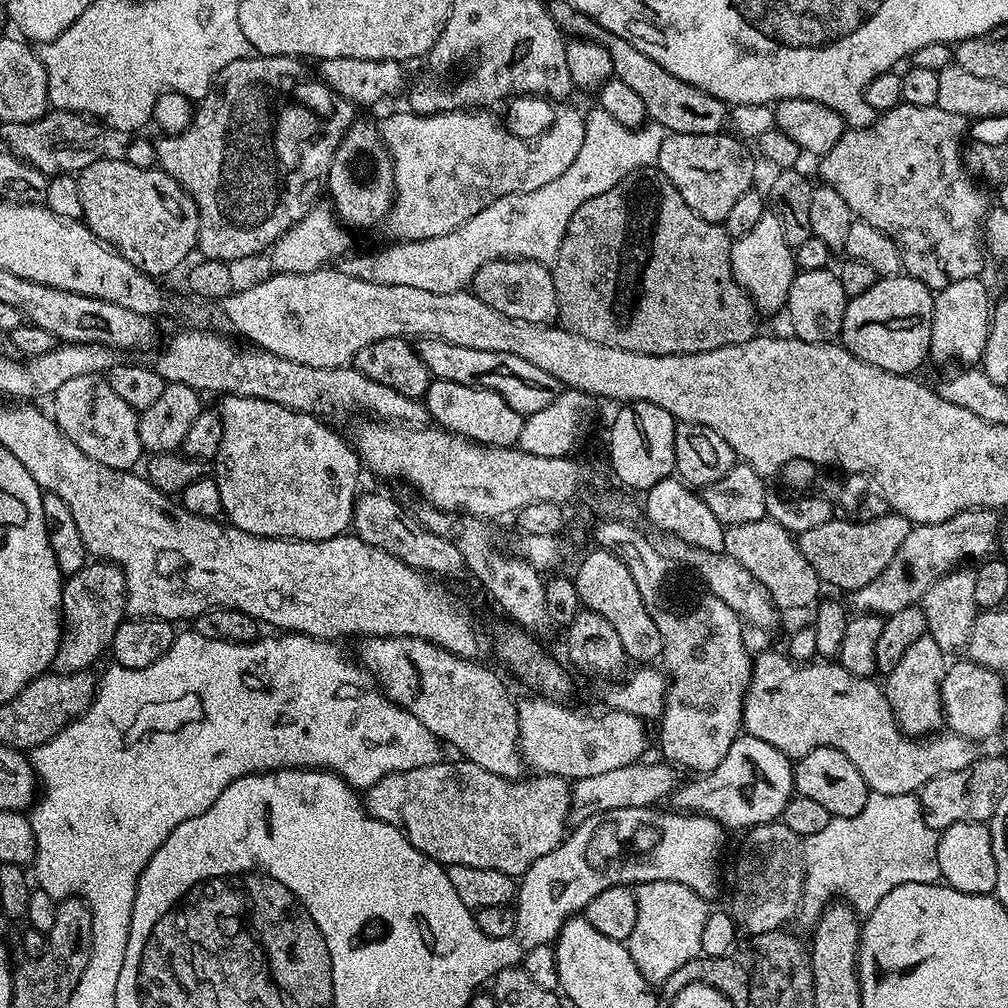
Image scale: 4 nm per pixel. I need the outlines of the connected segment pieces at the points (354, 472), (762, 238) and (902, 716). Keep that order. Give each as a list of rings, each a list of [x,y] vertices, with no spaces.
[[[224,394],[219,400],[222,446],[218,464],[224,469],[215,482],[222,494],[227,523],[255,536],[278,536],[285,540],[325,540],[345,535],[352,527],[352,511],[361,487],[362,465],[355,447],[311,412],[295,412],[278,406],[278,402],[250,396]]]
[[[765,210],[753,229],[733,239],[730,262],[734,270],[734,278],[744,289],[744,293],[755,302],[757,313],[785,311],[790,286],[794,282],[798,269],[794,250],[786,242],[782,234],[782,222],[775,212]]]
[[[925,635],[911,643],[898,664],[883,677],[884,697],[890,702],[896,725],[908,736],[930,736],[945,727],[944,707],[940,701],[945,667],[946,653],[932,636]]]

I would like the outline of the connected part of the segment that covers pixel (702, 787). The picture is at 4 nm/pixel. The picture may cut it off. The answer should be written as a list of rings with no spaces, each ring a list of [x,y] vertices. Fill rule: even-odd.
[[[741,734],[715,770],[703,778],[692,778],[689,784],[681,783],[672,793],[670,804],[681,812],[699,812],[709,816],[728,830],[757,828],[760,824],[779,821],[786,802],[794,795],[793,767],[793,761],[782,754],[782,750],[770,746],[770,742]]]

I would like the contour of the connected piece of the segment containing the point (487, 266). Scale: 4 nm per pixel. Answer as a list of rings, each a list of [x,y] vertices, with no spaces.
[[[505,258],[503,260],[488,260],[474,274],[470,288],[475,292],[486,306],[494,306],[494,310],[501,312],[503,316],[510,318],[522,318],[526,322],[546,324],[557,319],[556,314],[556,291],[552,281],[552,273],[547,267],[544,268],[536,258]]]

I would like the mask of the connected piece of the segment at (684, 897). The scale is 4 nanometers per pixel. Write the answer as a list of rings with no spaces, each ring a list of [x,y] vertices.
[[[646,882],[635,885],[634,891],[638,902],[638,922],[634,922],[634,930],[626,941],[628,953],[630,958],[634,958],[634,966],[638,966],[644,980],[653,986],[663,985],[678,966],[686,966],[686,962],[701,955],[702,926],[710,908],[701,896],[690,890],[690,886],[678,882]]]

